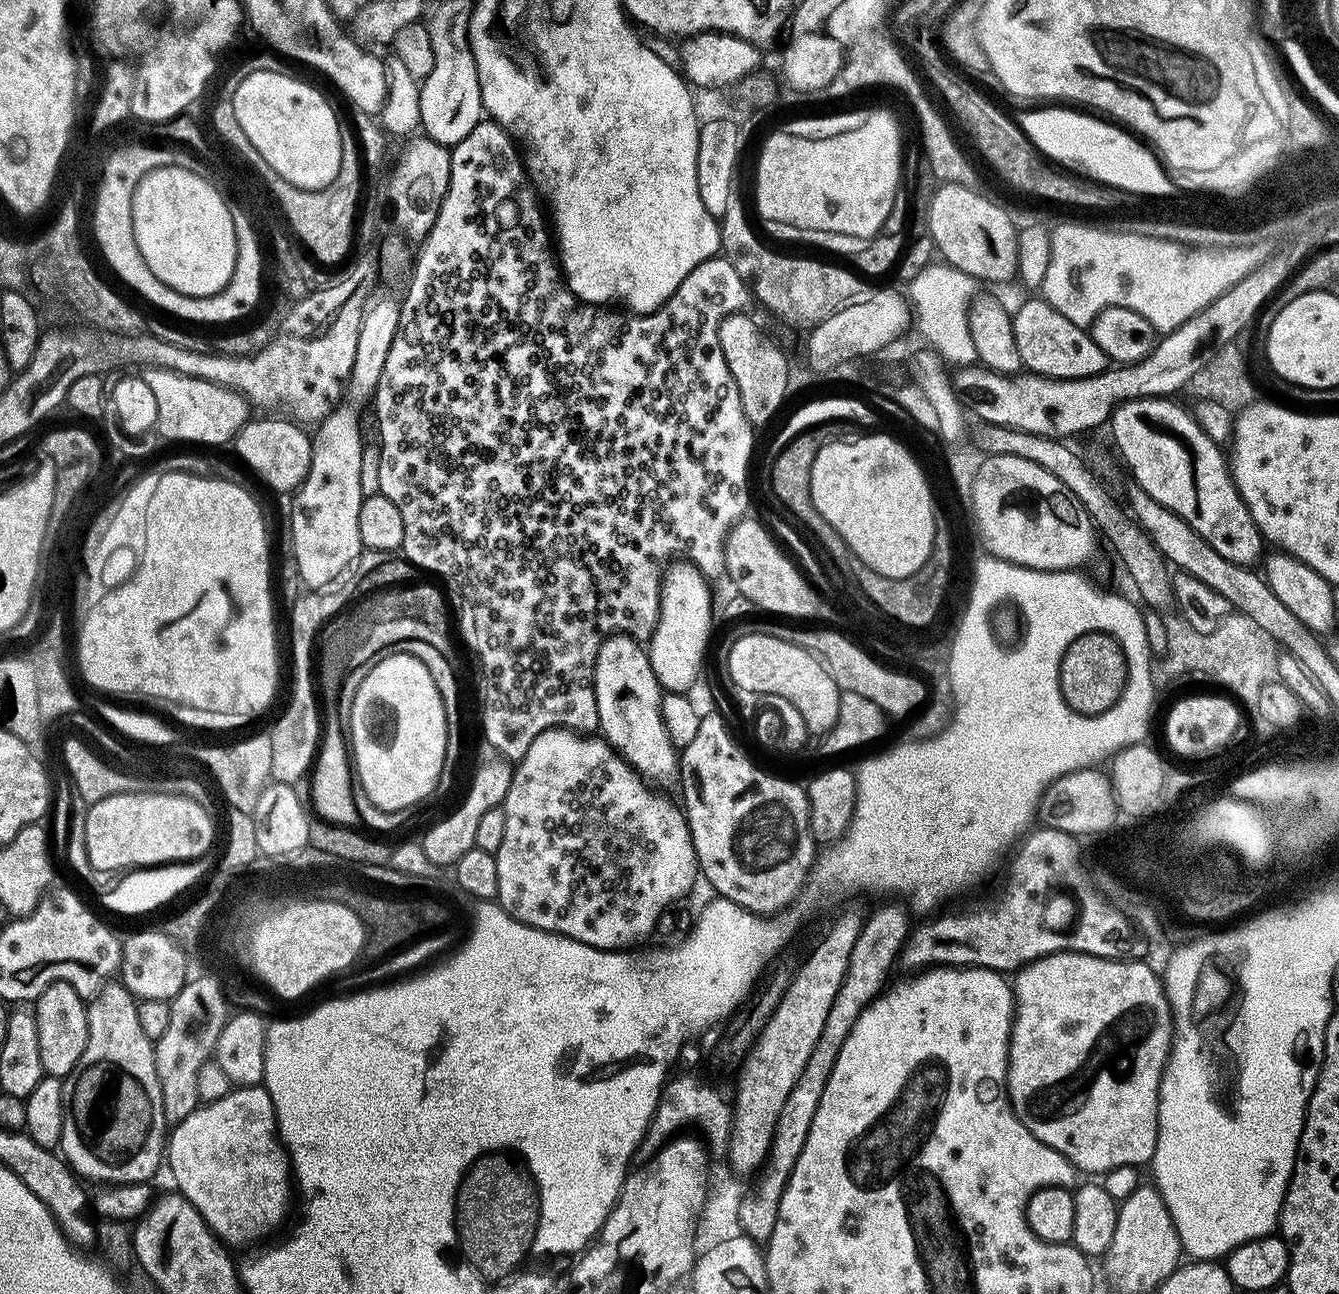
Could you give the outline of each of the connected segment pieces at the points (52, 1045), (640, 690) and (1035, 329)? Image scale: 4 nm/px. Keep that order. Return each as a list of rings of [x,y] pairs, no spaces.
[[[56,981],[46,986],[34,1001],[34,1015],[38,1028],[38,1054],[42,1054],[42,1066],[49,1076],[67,1078],[78,1066],[82,1050],[88,1041],[88,1005],[69,982]]]
[[[623,634],[601,639],[592,685],[596,691],[596,719],[603,739],[607,740],[645,779],[655,781],[657,785],[668,784],[671,780],[673,783],[678,776],[678,749],[673,746],[664,725],[664,715],[660,709],[662,689],[648,661],[645,645]]]
[[[1043,298],[1025,299],[1012,317],[1013,336],[1023,367],[1036,375],[1057,380],[1094,377],[1110,366],[1108,356],[1094,342],[1092,336],[1077,321],[1054,310]]]

